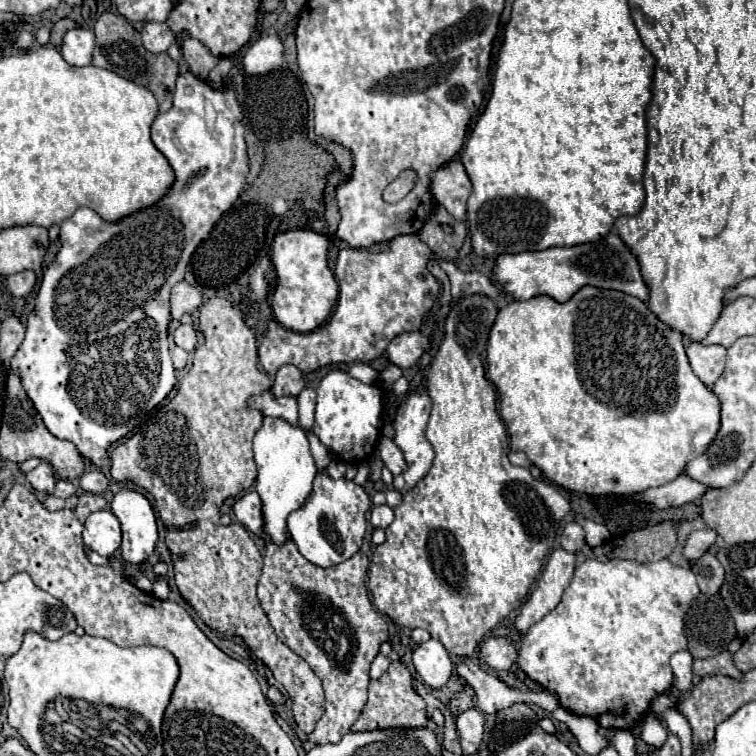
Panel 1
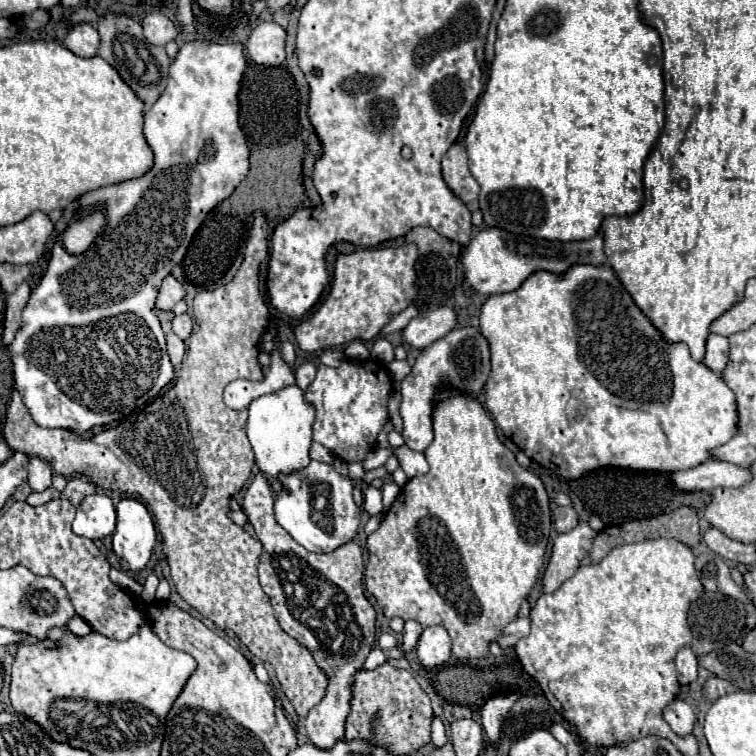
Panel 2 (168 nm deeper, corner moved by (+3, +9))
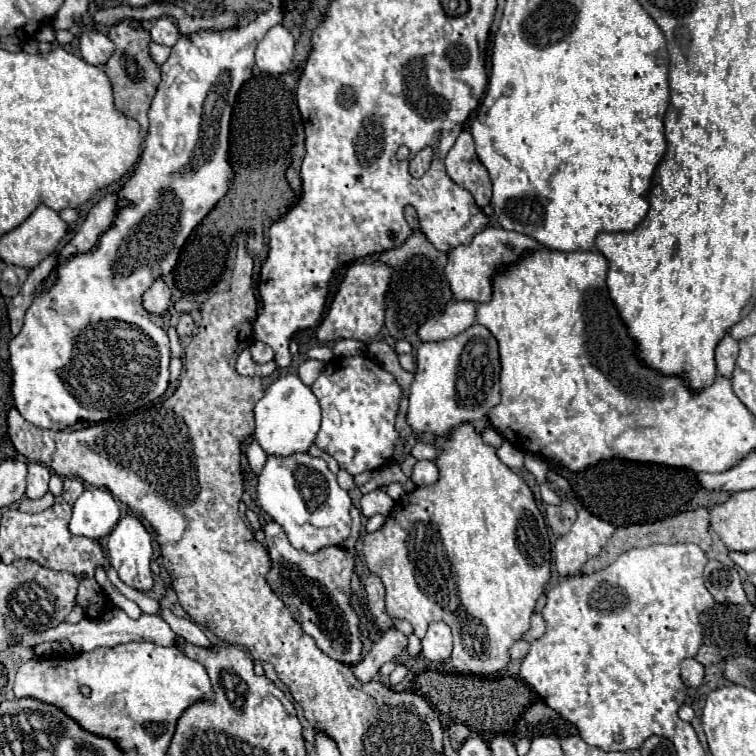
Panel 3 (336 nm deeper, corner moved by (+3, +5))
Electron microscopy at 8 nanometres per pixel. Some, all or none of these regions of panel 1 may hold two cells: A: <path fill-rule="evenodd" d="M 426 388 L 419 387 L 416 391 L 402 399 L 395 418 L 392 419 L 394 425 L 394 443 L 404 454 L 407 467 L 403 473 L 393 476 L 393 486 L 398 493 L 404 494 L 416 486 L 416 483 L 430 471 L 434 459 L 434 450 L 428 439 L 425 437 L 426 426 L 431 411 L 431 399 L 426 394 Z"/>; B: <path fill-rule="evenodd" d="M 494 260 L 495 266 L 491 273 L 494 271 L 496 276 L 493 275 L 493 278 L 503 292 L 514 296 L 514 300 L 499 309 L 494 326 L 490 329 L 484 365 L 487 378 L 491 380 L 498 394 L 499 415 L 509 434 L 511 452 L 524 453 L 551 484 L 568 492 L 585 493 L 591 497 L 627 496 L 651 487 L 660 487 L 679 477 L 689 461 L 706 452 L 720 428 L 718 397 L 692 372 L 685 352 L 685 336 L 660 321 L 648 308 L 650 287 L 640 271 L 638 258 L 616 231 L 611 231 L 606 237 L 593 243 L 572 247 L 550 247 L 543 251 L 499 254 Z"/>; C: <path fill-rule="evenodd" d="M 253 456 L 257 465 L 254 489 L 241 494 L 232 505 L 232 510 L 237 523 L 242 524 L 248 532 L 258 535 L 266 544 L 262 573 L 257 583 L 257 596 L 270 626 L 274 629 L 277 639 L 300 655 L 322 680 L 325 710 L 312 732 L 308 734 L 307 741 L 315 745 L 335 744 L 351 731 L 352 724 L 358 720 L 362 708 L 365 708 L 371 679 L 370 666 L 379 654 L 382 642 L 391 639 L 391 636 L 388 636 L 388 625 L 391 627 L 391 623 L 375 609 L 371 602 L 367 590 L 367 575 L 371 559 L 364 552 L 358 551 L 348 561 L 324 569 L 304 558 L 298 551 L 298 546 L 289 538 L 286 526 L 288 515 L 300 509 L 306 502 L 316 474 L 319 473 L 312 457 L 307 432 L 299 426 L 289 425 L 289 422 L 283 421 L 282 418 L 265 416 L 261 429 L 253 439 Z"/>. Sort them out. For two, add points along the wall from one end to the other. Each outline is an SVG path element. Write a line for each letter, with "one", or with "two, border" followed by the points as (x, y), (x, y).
A: one
B: two, border (514, 300), (545, 294), (564, 302), (582, 286), (590, 285), (629, 293), (646, 303)
C: two, border (254, 488), (261, 502), (262, 531), (276, 545), (281, 545), (288, 537)

